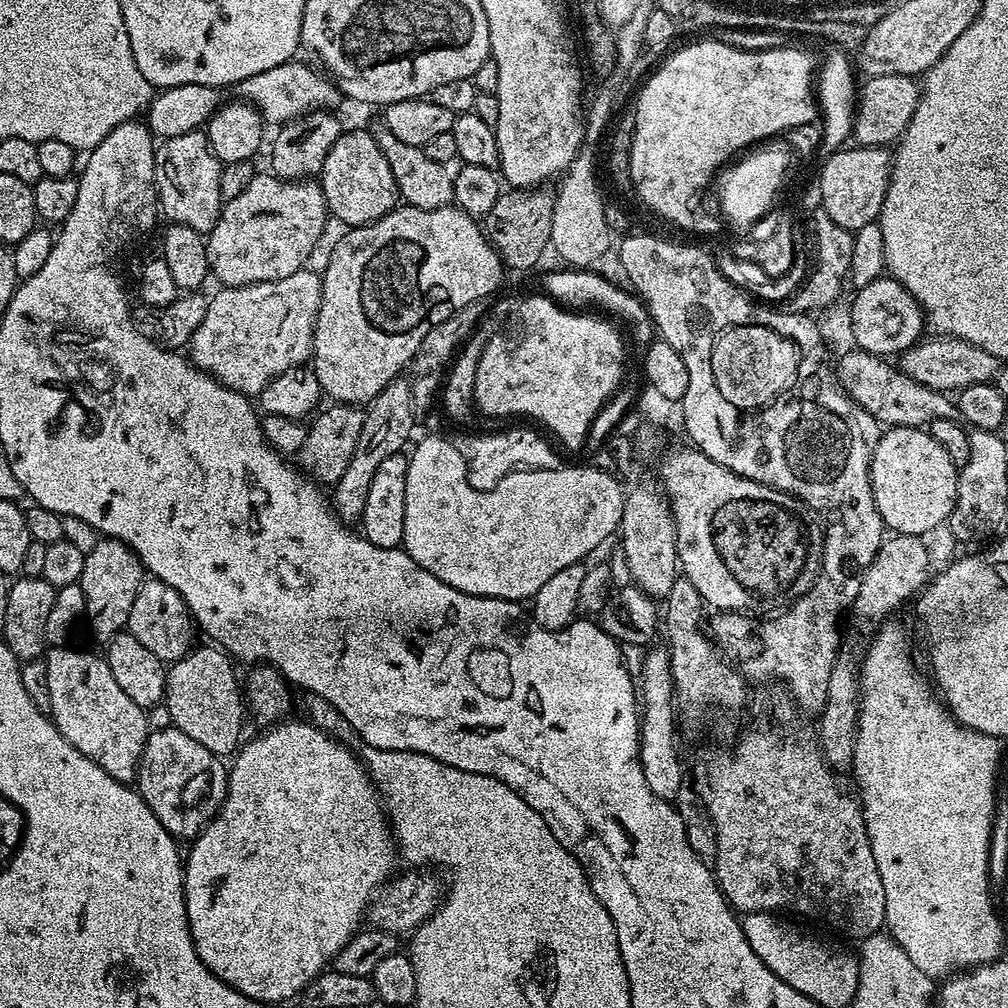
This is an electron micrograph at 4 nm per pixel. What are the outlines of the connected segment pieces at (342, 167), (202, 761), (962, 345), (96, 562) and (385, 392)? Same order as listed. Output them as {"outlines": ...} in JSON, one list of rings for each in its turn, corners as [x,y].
{"outlines":[[[[341,131],[338,142],[334,142],[334,146],[330,146],[330,154],[326,154],[326,162],[322,162],[318,183],[324,201],[328,203],[329,213],[335,219],[337,216],[344,226],[372,224],[398,204],[394,174],[390,174],[390,162],[386,162],[386,154],[382,154],[371,131]]],[[[177,728],[149,731],[144,753],[140,755],[138,791],[146,806],[154,810],[154,818],[166,826],[169,834],[185,842],[199,836],[208,821],[215,818],[227,789],[228,768],[221,757]]],[[[936,334],[931,338],[933,340],[921,339],[899,357],[900,371],[914,378],[914,382],[922,382],[922,386],[930,386],[930,390],[956,394],[966,386],[991,384],[995,381],[1002,363],[999,356],[990,354],[990,350],[982,350],[982,346],[960,340],[957,336]]],[[[111,538],[97,539],[94,550],[84,553],[84,558],[85,565],[82,566],[79,586],[86,598],[86,624],[92,627],[94,635],[101,636],[101,641],[107,642],[117,632],[127,629],[130,606],[146,579],[146,569],[131,546]]],[[[407,379],[392,380],[370,401],[364,414],[362,434],[358,438],[354,458],[350,458],[350,466],[346,466],[346,474],[342,474],[342,478],[330,492],[331,507],[341,521],[359,521],[362,510],[366,506],[366,494],[370,492],[370,482],[374,480],[378,465],[385,458],[390,458],[390,454],[404,452],[409,447],[413,439],[412,423],[417,423],[417,420],[418,417],[412,413],[412,385]]]]}

